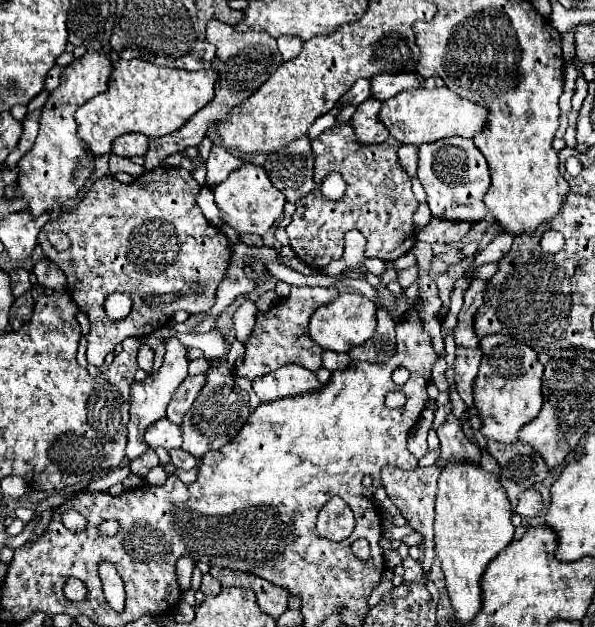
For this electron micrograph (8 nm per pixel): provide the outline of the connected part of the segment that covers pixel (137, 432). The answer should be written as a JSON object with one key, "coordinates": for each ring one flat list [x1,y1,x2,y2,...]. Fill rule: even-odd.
{"coordinates":[[171,336,171,338,167,340,167,352,165,352,165,358,163,358,163,364,161,364,159,372,149,374,145,380,131,384,131,394,129,394,129,406,131,406,129,414,131,414,131,420,129,420,129,424,127,424,129,442,127,442,127,450,125,450,125,456,127,456,129,460,135,460,135,458,139,458,141,454,145,454,145,452,149,450,149,446,147,446,143,434,145,434,145,430,147,430,153,422,165,418,165,408,167,408,167,404,169,404,169,400,171,400,175,388,177,388,179,382,187,376,187,362,189,362,189,358,187,358,187,348,185,348,175,336]]}

